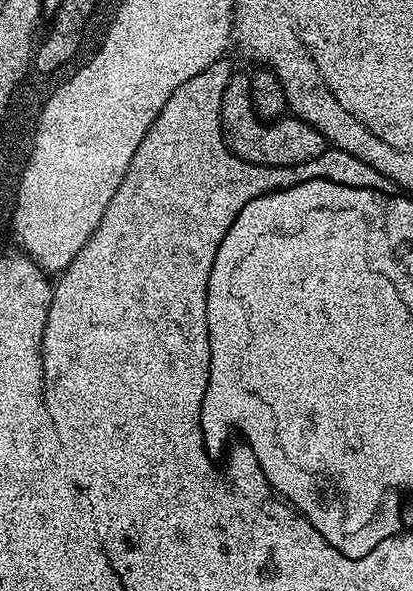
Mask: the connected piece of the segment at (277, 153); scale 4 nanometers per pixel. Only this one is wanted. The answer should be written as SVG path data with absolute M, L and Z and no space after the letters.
M244 72L235 73L222 94L220 127L232 154L255 166L297 167L317 159L328 148L325 135L303 119L283 116L273 122L261 121L253 110L250 78Z

